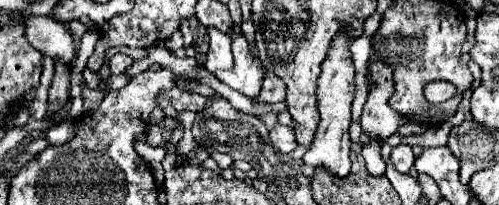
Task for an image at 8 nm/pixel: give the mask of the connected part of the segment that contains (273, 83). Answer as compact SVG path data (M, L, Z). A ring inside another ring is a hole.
M267 74L263 78L263 90L259 92L257 98L253 98L255 102L263 102L263 104L275 104L275 102L283 102L285 100L285 82L275 76L275 74Z

